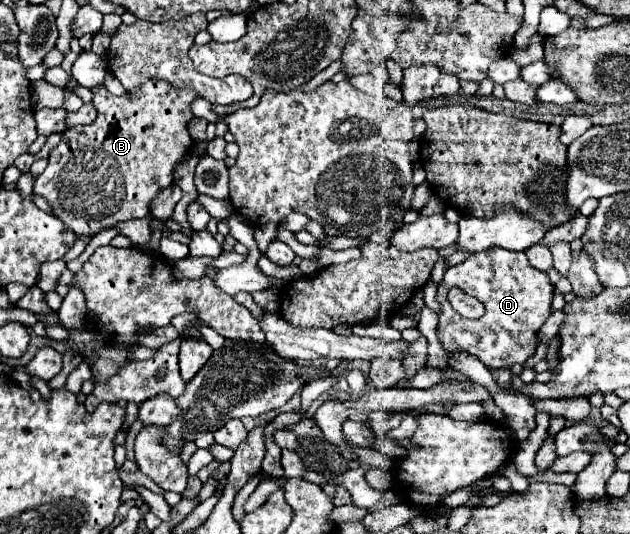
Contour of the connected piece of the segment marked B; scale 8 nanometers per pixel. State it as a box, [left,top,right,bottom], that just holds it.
[33,82,197,236]

